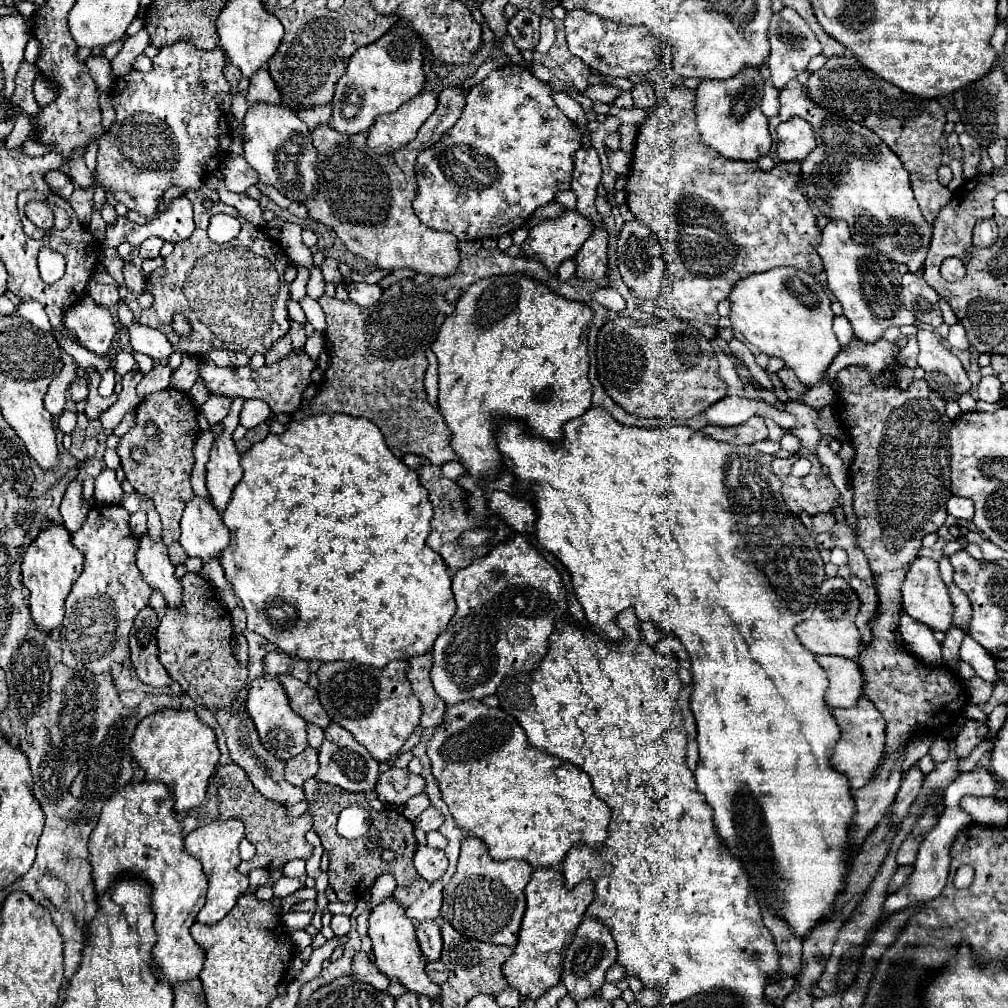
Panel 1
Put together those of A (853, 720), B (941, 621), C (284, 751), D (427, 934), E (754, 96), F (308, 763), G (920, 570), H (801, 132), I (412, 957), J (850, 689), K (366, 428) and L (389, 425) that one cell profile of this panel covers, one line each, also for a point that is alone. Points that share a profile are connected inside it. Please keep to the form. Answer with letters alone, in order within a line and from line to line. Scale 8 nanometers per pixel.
A
B G
C
D
E
F
H
I
J
K
L

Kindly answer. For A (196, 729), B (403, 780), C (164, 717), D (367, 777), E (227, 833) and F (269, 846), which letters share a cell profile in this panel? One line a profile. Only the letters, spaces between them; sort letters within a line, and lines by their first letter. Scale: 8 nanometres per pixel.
A C
B
D
E
F

